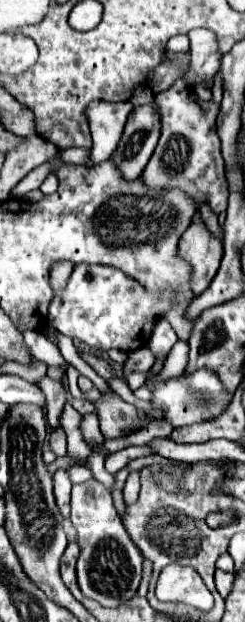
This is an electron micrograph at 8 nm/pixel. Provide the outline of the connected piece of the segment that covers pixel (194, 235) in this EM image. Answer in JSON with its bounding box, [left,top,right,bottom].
[178,219,222,295]

